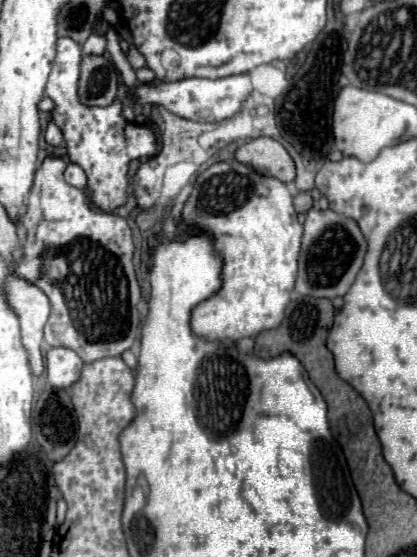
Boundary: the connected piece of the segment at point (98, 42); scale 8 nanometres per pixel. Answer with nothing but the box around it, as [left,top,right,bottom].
[82,35,106,55]

